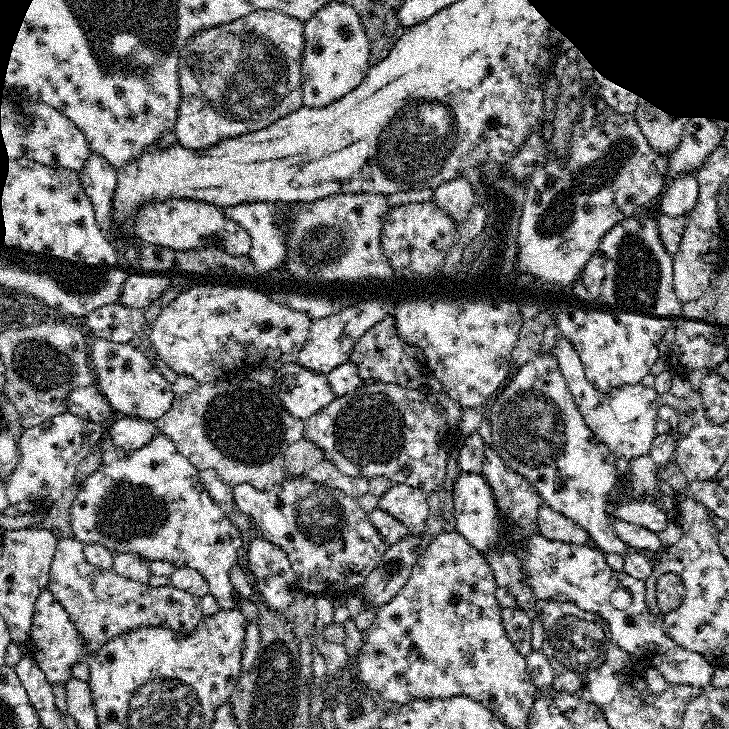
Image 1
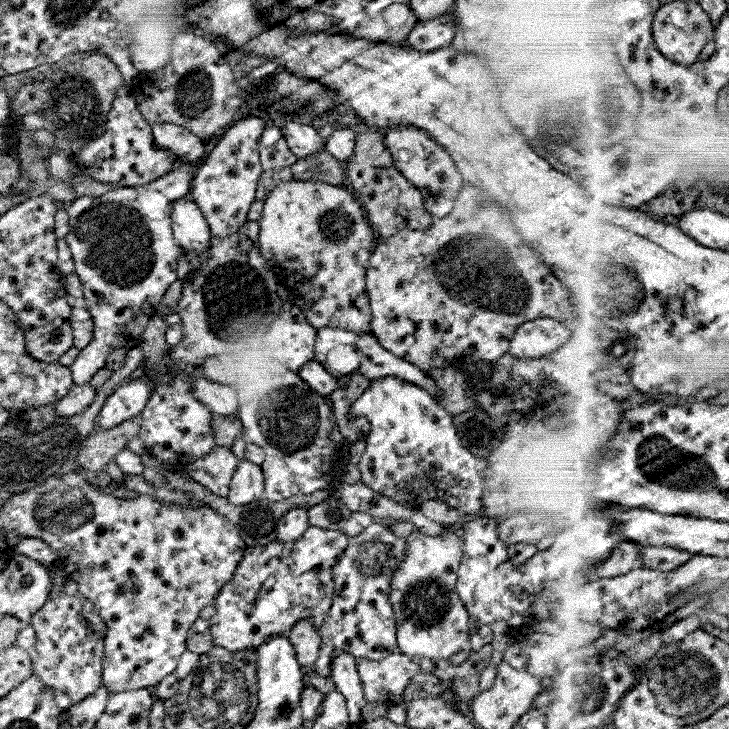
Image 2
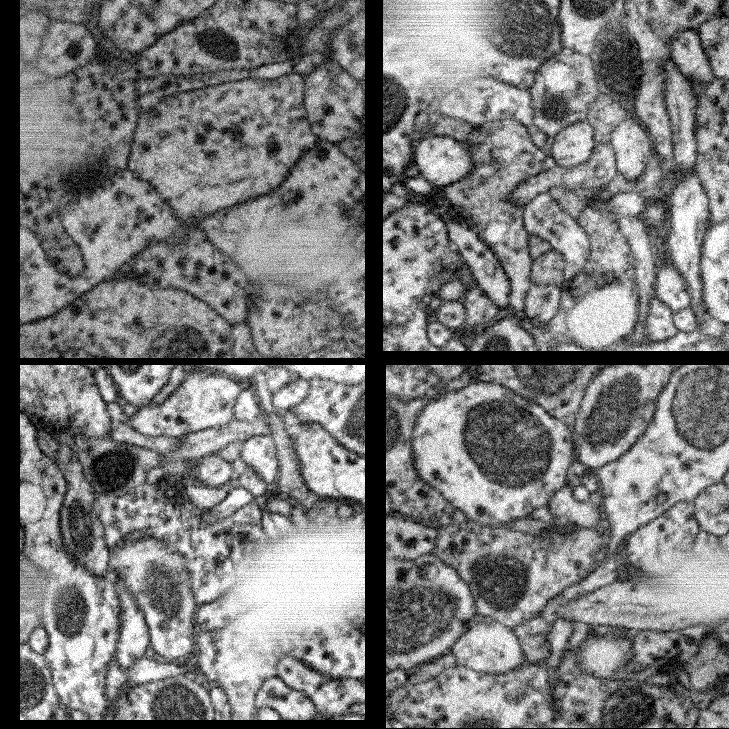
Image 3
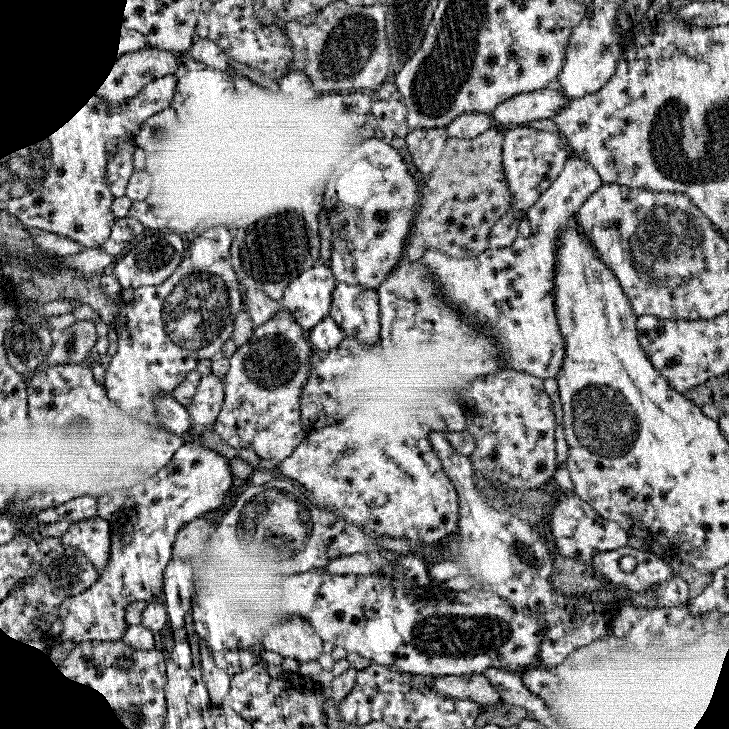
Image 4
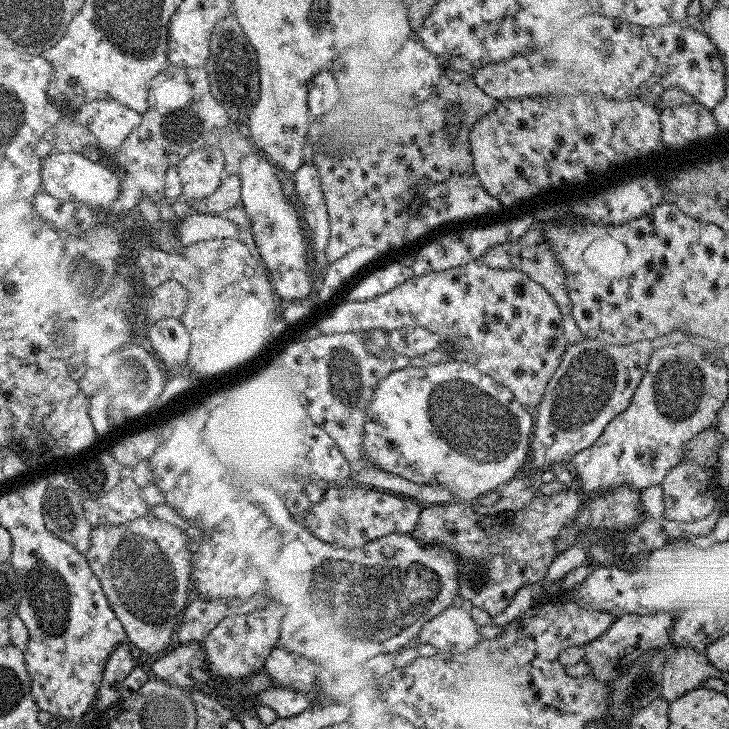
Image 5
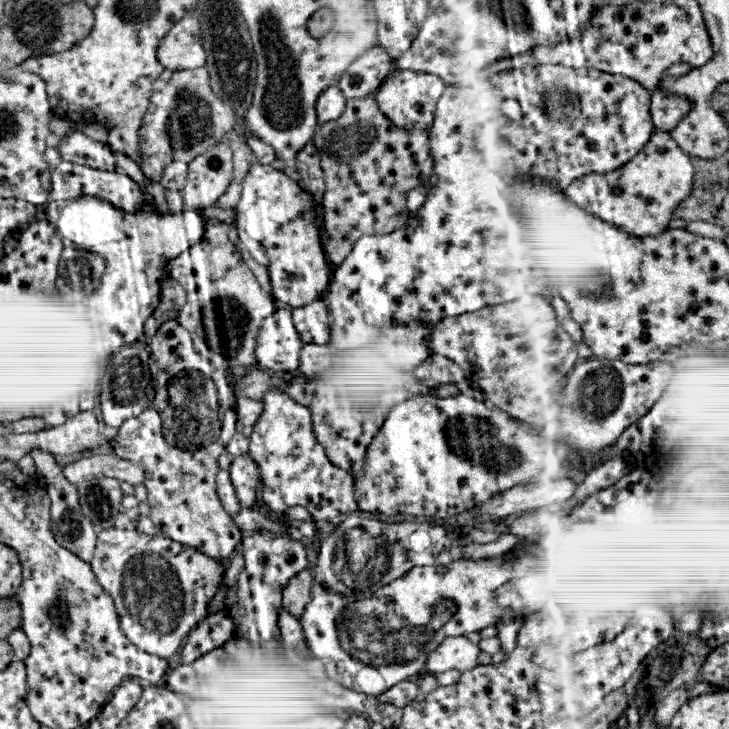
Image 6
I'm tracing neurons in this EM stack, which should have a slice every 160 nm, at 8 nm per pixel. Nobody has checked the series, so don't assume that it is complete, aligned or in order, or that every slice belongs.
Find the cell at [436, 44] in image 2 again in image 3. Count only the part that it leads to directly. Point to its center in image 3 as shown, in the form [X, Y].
[723, 40]

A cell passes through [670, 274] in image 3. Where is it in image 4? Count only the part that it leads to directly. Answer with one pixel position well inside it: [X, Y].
[354, 309]

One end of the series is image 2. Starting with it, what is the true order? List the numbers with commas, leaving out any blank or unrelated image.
2, 1, 4, 6, 5, 3

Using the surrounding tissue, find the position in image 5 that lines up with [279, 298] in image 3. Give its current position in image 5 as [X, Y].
[608, 274]

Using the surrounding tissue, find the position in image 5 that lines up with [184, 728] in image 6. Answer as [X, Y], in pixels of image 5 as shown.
[182, 715]

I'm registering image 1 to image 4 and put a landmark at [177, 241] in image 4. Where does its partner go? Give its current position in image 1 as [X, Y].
[246, 542]

